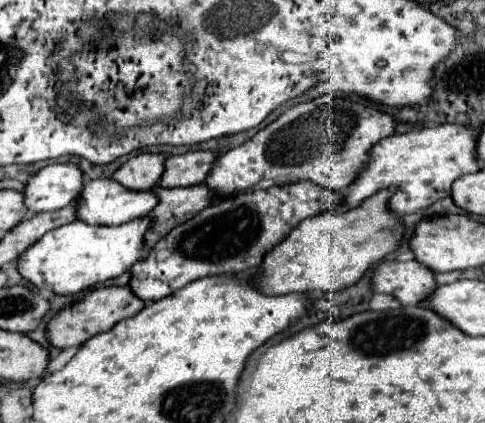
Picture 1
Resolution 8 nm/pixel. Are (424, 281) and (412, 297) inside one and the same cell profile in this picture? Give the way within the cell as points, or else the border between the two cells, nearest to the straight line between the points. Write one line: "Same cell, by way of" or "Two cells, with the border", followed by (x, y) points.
Same cell, by way of (414, 282), (410, 295)

